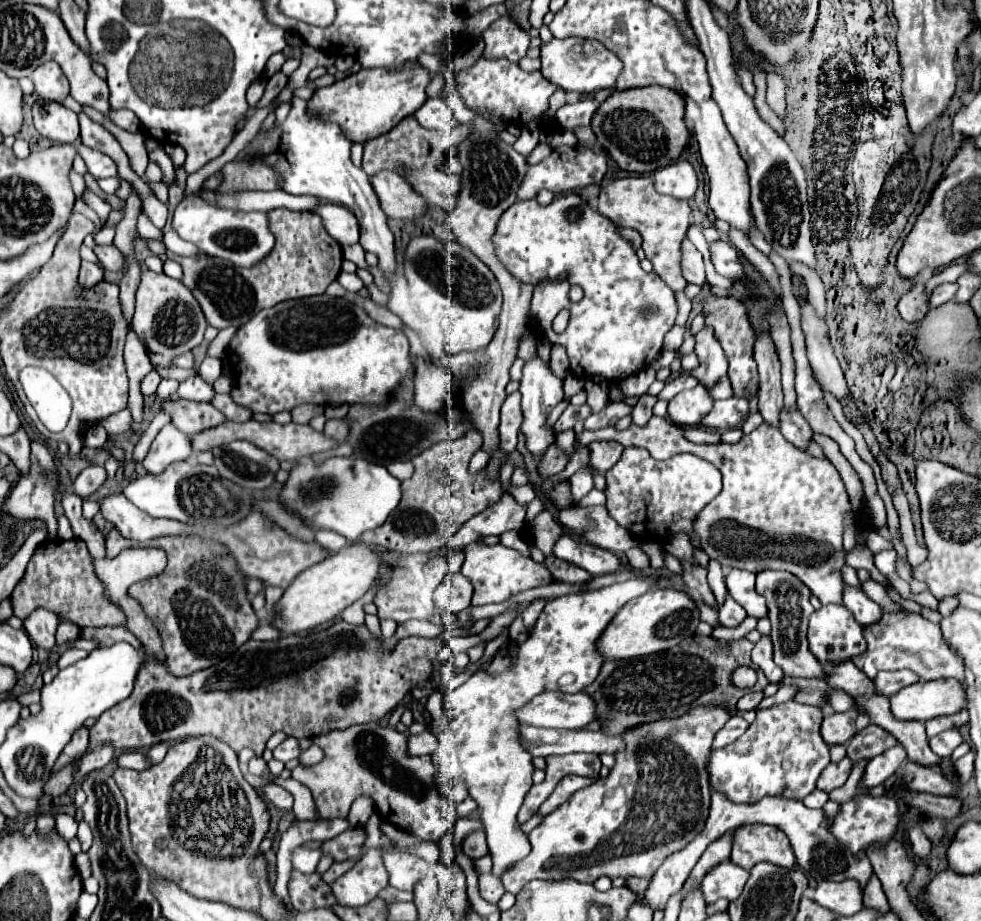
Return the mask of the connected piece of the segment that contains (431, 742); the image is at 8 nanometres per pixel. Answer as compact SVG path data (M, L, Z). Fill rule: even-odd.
M424 731L418 735L408 733L406 745L408 745L408 753L412 753L412 755L430 755L438 749L438 739L430 731Z

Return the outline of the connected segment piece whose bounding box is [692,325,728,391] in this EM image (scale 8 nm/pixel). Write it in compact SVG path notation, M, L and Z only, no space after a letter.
M704 327L698 335L696 335L696 347L694 353L700 359L700 367L692 371L694 377L698 377L698 381L710 391L710 387L716 383L716 379L720 379L722 375L726 375L728 371L728 361L726 355L720 347L720 341L714 335L712 327Z

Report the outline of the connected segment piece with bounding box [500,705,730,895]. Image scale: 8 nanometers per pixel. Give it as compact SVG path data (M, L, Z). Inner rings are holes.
M708 705L708 707L696 707L692 709L688 715L678 717L678 721L656 721L650 725L638 725L638 729L630 729L624 733L624 741L626 741L626 749L622 753L616 753L616 765L612 767L610 775L606 779L598 779L594 785L590 785L590 789L580 789L578 793L574 793L574 797L570 797L564 805L560 805L556 811L552 811L550 815L546 815L542 819L542 825L534 827L528 833L528 841L532 845L532 851L528 853L528 857L524 857L522 861L514 863L508 871L504 871L500 875L500 883L504 887L504 891L508 893L518 893L528 881L532 879L578 879L582 883L594 883L600 875L608 875L608 877L652 877L652 873L658 869L658 865L662 863L662 857L666 857L666 853L674 853L674 849L682 849L682 845L686 845L686 841L694 839L694 833L698 833L698 829L702 829L704 821L706 821L706 813L708 813L708 805L710 805L710 785L706 781L706 757L710 755L710 747L712 747L712 739L714 733L730 719L730 713L726 707L722 705ZM618 787L624 791L626 801L620 801L618 805L610 805L606 803L612 793L618 791Z

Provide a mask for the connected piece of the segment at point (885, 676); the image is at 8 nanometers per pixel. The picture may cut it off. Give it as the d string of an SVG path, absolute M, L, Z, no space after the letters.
M910 669L882 671L872 679L874 693L876 695L886 695L886 697L890 697L890 693L898 693L898 689L902 689L906 685L912 685L914 681L916 681L916 673L912 673Z

